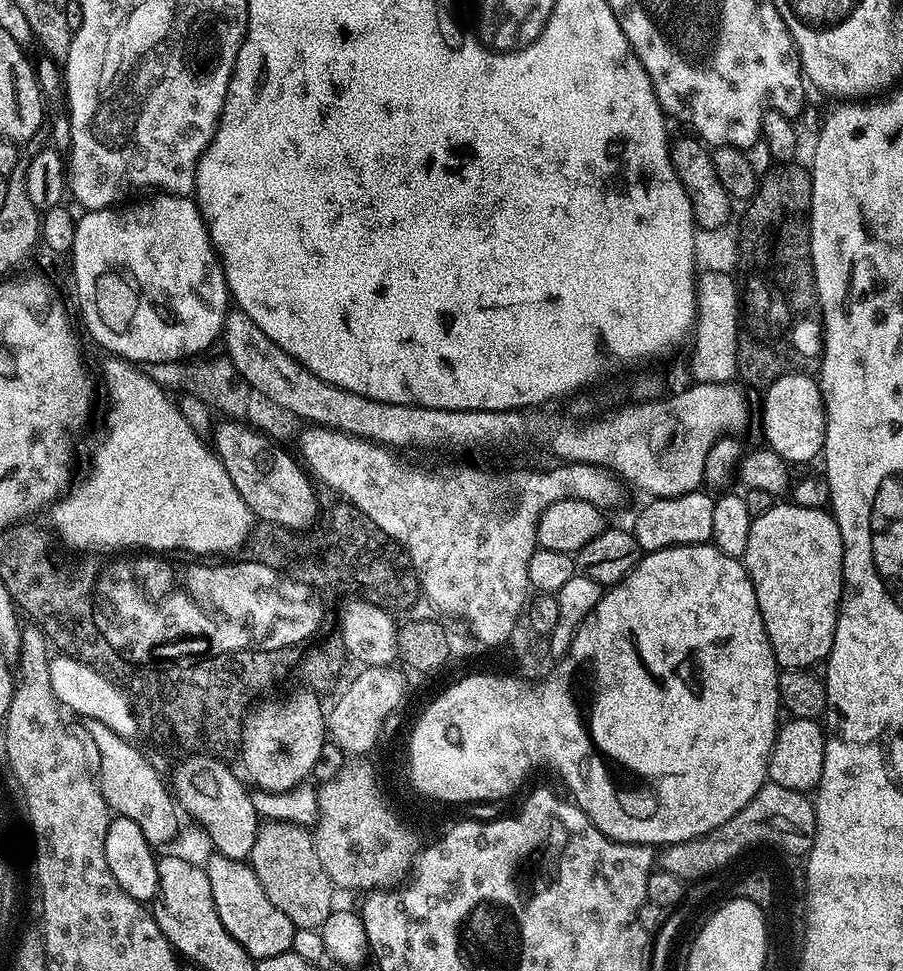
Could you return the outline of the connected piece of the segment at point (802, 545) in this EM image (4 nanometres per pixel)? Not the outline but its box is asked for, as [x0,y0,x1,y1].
[742,502,844,670]

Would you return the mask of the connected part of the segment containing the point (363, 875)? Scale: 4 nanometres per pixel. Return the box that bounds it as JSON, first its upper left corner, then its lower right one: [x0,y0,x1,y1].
[314,763,414,889]

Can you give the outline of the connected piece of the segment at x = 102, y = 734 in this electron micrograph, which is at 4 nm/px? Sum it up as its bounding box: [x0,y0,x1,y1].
[85,719,181,846]

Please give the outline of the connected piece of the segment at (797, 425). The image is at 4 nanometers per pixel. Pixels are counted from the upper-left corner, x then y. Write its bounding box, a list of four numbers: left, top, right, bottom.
[764,372,824,462]

